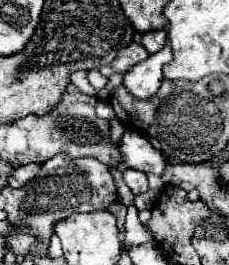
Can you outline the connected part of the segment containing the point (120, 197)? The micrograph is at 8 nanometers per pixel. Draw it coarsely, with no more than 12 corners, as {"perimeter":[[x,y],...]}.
{"perimeter":[[111,165],[117,185],[117,201],[125,207],[133,205],[133,193],[125,185],[121,169]]}

